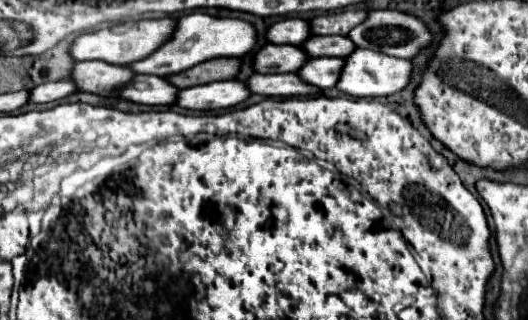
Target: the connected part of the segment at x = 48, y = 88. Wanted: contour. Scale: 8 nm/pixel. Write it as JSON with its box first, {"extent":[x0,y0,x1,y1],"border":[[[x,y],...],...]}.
{"extent":[29,79,77,103],"border":[[[61,79],[61,81],[55,81],[55,83],[43,83],[43,85],[37,85],[31,89],[33,97],[29,97],[29,103],[49,103],[49,101],[57,101],[57,99],[63,99],[71,93],[75,93],[77,87],[71,79]]]}

